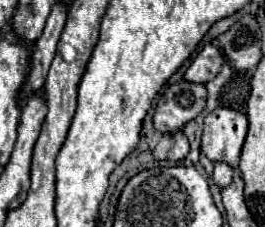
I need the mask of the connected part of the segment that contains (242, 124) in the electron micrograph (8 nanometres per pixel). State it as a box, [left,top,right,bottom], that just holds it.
[202,108,248,170]

